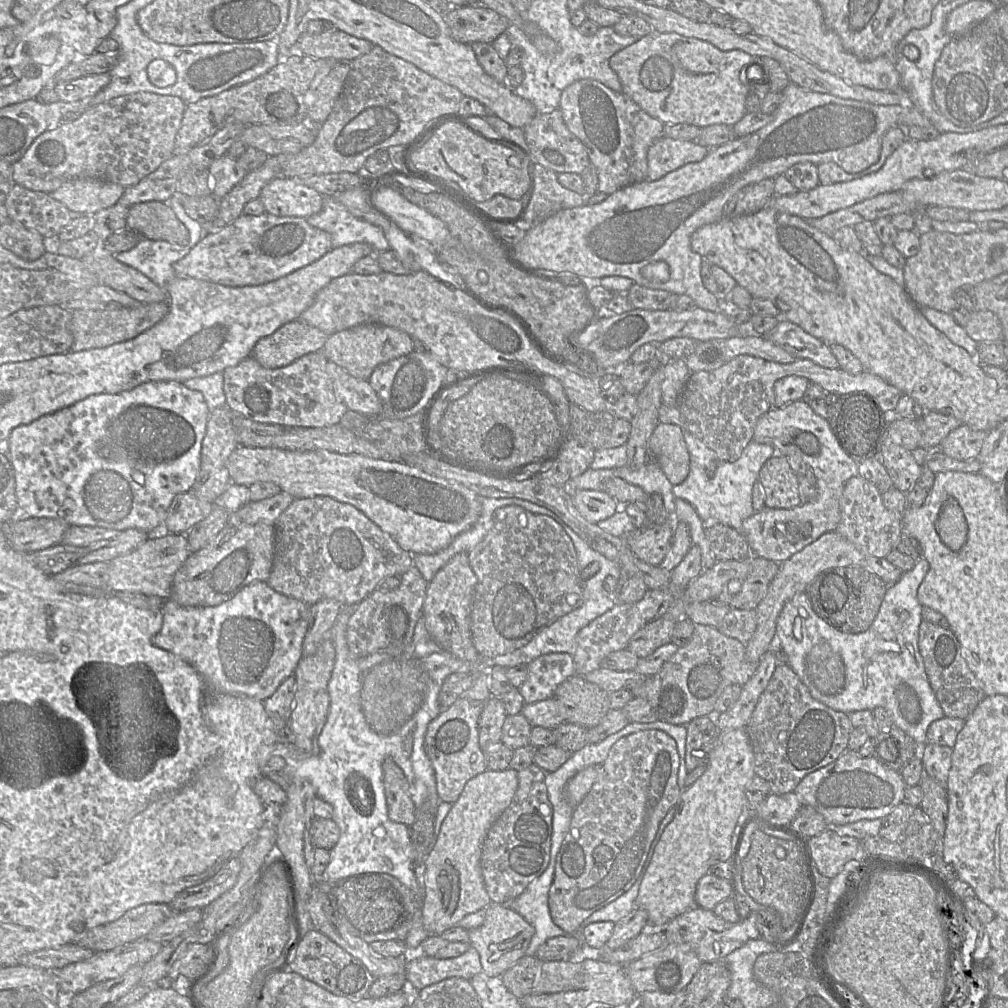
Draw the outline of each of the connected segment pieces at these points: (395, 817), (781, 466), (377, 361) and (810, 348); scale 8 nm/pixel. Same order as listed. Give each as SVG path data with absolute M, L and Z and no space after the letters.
M390 757L383 760L382 770L388 817L393 822L402 823L410 828L416 817L416 808L409 793L406 777Z
M774 455L763 465L759 481L765 490L765 506L790 509L801 502L798 476L785 455Z
M363 324L328 336L322 352L352 377L368 381L380 365L406 356L416 349L415 341L405 332L379 324Z
M781 320L771 331L757 335L780 346L796 359L809 359L829 369L839 368L838 361L827 344L789 320Z

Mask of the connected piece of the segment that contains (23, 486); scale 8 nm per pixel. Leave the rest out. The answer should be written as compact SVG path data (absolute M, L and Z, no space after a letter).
M174 380L149 381L117 394L88 396L71 406L42 416L29 424L14 428L5 443L5 451L14 471L19 516L59 518L66 521L69 526L97 526L118 531L136 528L149 535L159 533L173 498L180 493L189 491L197 480L200 470L202 441L206 433L209 413L210 410L203 395L187 388L183 382Z

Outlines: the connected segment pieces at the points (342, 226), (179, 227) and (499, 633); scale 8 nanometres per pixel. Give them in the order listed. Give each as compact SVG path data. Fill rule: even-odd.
M324 195L321 211L308 217L307 221L330 234L332 248L367 243L376 254L390 248L381 228L354 217L333 195Z
M160 201L137 203L129 207L127 228L141 237L187 245L189 232L170 207Z
M505 506L494 511L492 515L493 524L486 536L467 554L470 567L472 568L477 584L474 591L470 611L470 631L473 646L480 658L493 658L511 653L529 643L535 635L544 628L550 626L562 616L579 608L584 603L583 583L580 579L577 557L574 545L564 529L554 519L546 515L533 514L519 506Z

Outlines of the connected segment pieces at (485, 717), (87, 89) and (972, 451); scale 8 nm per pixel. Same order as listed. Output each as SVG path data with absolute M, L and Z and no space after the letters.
M491 697L485 704L478 720L481 749L501 741L502 726L506 717L507 713L502 699Z
M109 72L83 76L74 80L53 83L52 86L59 100L77 102L97 94L110 82Z
M960 424L947 435L939 449L945 455L956 460L974 459L978 457L987 433Z

